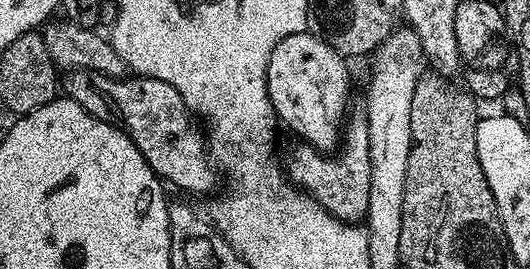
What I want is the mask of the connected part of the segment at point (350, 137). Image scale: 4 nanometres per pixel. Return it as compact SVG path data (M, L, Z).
M352 114L346 120L341 146L334 153L324 153L310 145L298 145L291 151L285 171L296 187L312 195L331 215L344 223L358 224L366 220L369 209L369 125L366 114Z

